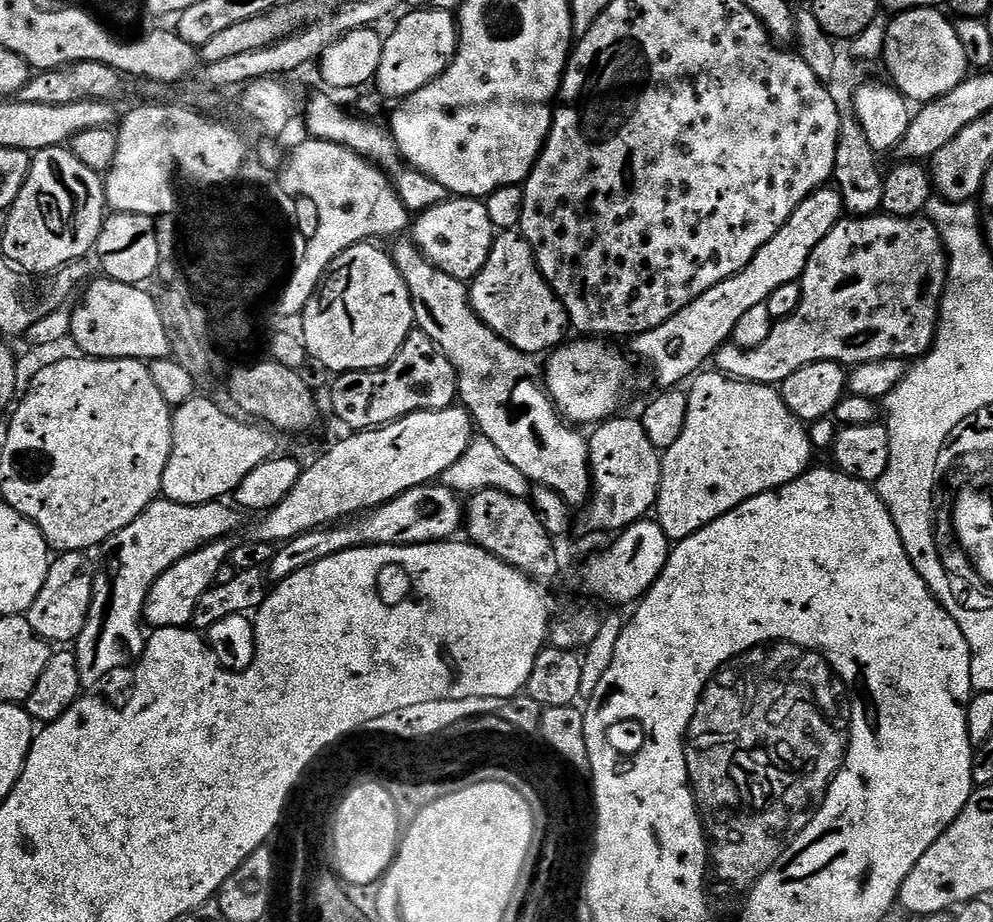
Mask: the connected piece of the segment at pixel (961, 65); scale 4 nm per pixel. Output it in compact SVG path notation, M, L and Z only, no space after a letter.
M911 8L909 12L902 12L888 20L885 30L885 48L882 64L888 67L891 83L904 97L917 105L929 104L931 100L939 100L941 96L948 96L967 80L970 75L970 65L966 58L966 50L962 50L962 42L958 42L956 25L940 13L936 8Z

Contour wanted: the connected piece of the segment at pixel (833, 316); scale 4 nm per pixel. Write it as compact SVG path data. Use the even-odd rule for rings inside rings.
M873 214L847 222L844 232L833 230L826 234L808 258L799 281L800 307L792 315L775 321L766 342L755 349L752 383L779 385L794 370L819 360L855 366L871 360L919 358L931 348L948 272L948 256L938 230L920 214Z

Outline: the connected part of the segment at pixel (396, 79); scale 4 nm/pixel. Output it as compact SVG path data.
M408 10L389 36L385 35L380 49L380 61L374 86L388 100L403 101L448 68L456 52L458 28L452 12L439 10Z

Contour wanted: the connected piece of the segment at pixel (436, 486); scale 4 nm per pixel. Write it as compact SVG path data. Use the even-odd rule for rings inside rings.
M440 482L415 484L413 488L400 492L384 504L365 511L359 518L315 528L312 532L303 532L301 536L281 543L270 557L273 581L290 578L298 570L314 562L322 562L322 558L330 558L351 548L363 548L366 544L430 544L455 537L459 528L461 531L461 497Z

